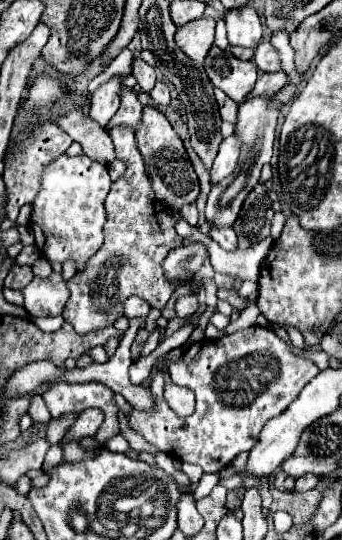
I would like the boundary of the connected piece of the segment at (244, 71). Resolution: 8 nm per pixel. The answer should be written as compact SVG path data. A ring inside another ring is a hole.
M212 45L204 59L204 67L210 83L222 89L236 103L242 103L244 97L254 89L258 69L252 61L242 61L234 57L230 49L220 49Z

